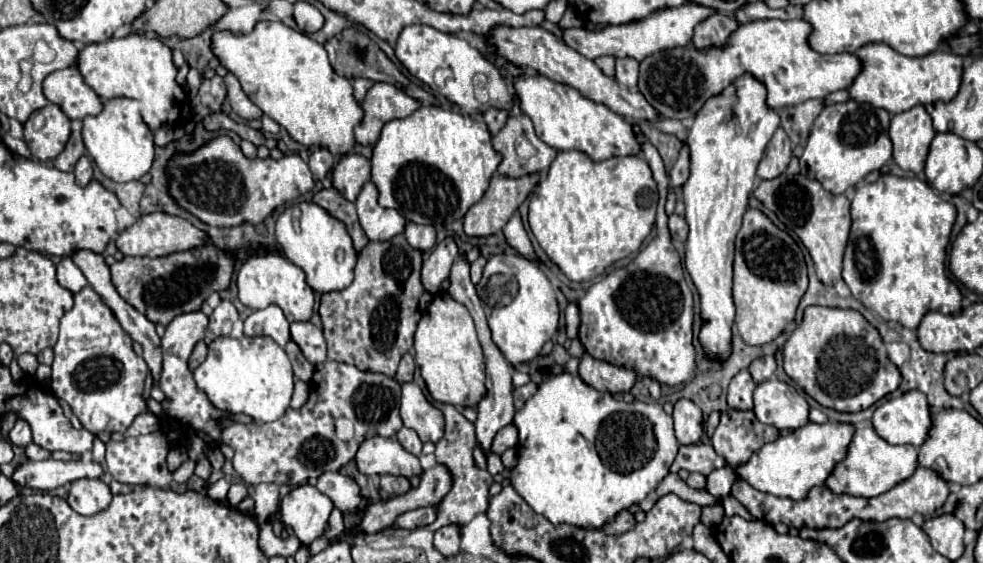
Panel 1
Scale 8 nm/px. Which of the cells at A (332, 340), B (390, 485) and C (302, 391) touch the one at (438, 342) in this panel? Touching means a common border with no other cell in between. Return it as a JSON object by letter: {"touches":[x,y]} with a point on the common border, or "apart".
{"A":{"touches":[414,332]},"B":"apart","C":"apart"}

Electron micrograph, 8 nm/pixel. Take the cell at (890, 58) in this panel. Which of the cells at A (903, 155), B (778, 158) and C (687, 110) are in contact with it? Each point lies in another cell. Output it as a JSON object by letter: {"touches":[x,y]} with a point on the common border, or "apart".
{"A":{"touches":[910,108]},"B":"apart","C":{"touches":[859,72]}}

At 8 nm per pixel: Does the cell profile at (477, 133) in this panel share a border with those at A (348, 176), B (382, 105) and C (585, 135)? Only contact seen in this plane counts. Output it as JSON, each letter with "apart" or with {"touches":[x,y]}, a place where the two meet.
{"A":{"touches":[370,169]},"B":{"touches":[393,120]},"C":"apart"}

